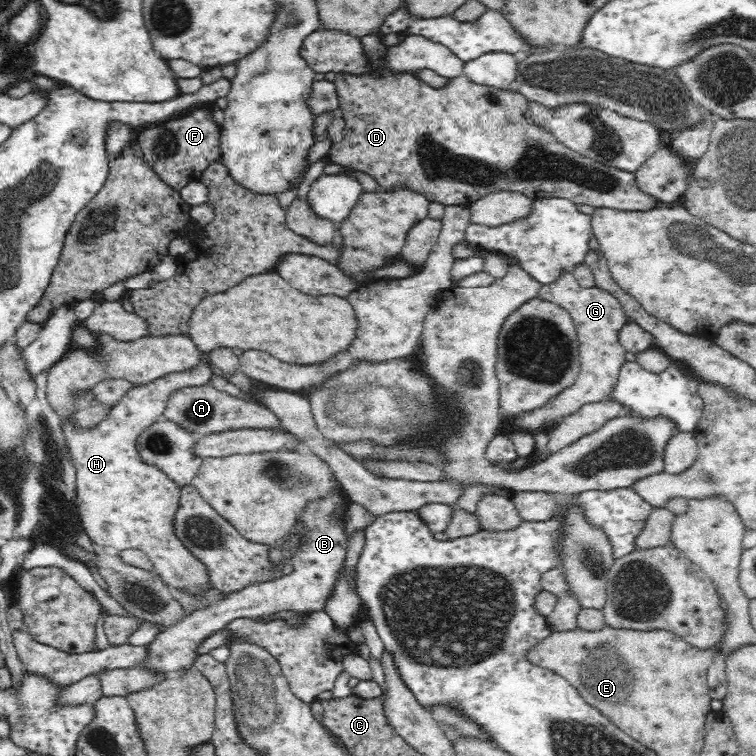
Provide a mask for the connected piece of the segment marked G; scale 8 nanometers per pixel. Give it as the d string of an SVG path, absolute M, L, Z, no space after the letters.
M562 273L558 276L558 280L541 286L538 298L552 302L570 313L577 332L581 368L574 384L570 384L569 388L550 398L544 406L534 408L531 412L511 416L509 430L524 429L532 433L540 430L548 431L582 405L605 400L610 396L622 366L627 362L626 349L618 338L618 331L626 324L627 314L620 302L610 293L596 286L584 288L578 285L573 273Z

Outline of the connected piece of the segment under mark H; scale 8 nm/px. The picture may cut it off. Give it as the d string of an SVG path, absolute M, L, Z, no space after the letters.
M206 358L192 371L176 372L158 378L154 382L132 387L111 409L94 428L79 428L75 424L75 415L62 418L62 428L66 434L66 446L70 461L76 468L76 504L80 513L83 530L88 534L93 543L100 546L112 546L119 551L129 548L141 550L153 562L153 571L161 576L172 591L187 590L191 594L198 594L210 588L210 577L204 563L196 559L174 533L174 518L180 503L180 488L174 483L161 468L146 464L138 455L136 440L150 424L162 418L169 396L179 388L192 385L206 385L212 378L212 364Z

